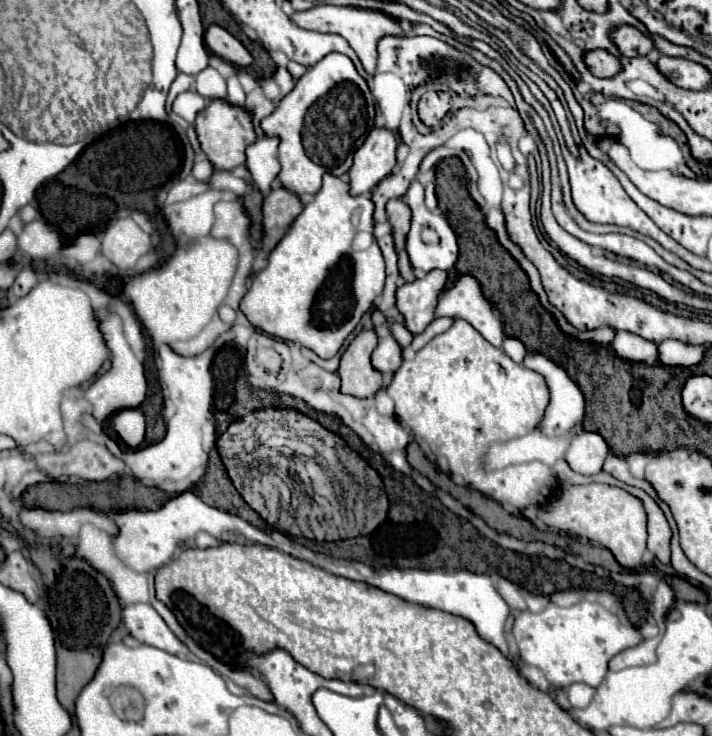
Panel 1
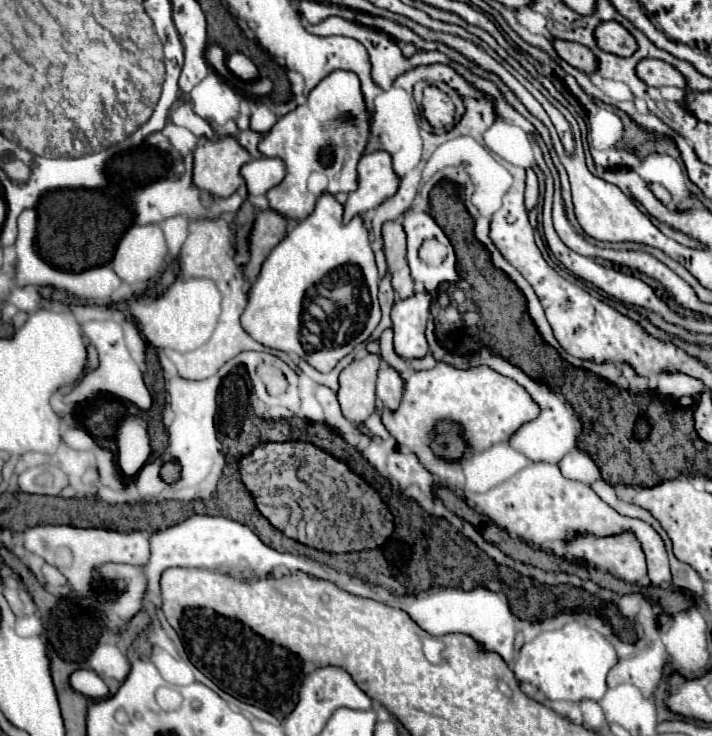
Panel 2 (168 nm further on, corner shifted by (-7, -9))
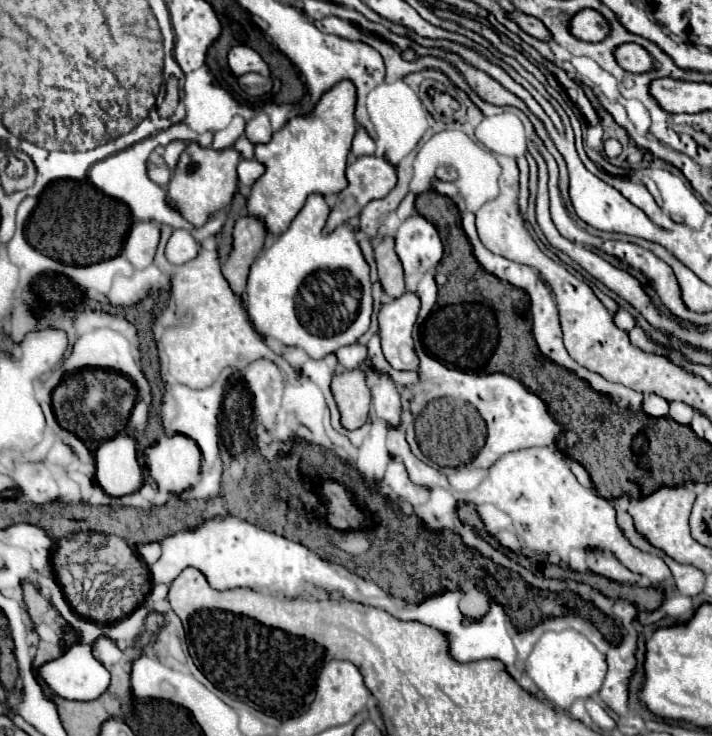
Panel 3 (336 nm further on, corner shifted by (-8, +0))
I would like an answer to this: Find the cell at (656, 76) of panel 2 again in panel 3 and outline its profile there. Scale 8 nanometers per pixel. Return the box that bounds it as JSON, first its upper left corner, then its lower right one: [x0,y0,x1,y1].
[615,44,653,74]

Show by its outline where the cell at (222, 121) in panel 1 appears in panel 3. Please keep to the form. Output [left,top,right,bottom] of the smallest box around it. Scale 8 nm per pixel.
[167,142,241,226]

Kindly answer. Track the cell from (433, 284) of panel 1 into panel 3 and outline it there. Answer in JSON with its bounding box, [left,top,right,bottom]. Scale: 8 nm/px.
[379,292,421,370]

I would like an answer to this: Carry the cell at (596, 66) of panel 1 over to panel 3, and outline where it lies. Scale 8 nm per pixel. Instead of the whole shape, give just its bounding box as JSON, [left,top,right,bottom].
[509,12,553,42]

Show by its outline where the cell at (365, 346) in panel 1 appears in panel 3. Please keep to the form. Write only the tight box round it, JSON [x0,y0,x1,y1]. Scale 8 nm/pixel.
[331,366,371,430]

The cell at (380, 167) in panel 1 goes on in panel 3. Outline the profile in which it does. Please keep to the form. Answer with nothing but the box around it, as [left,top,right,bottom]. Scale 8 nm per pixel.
[325,156,397,232]

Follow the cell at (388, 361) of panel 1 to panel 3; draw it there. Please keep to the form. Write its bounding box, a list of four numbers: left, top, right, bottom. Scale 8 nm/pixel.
[371,374,401,426]

